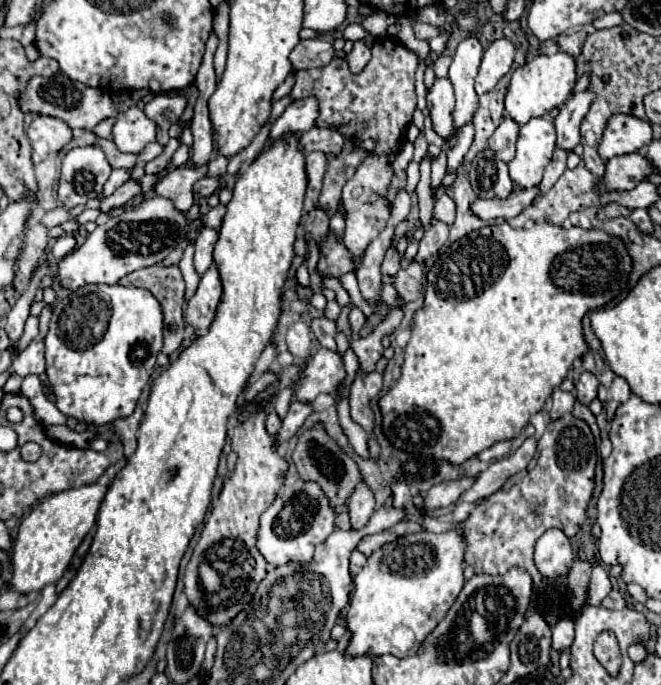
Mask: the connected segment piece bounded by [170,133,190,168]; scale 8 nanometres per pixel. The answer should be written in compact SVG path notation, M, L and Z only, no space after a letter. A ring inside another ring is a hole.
M180 133L177 136L177 139L180 142L180 146L177 149L177 151L174 153L174 155L171 159L171 163L170 163L171 166L174 168L184 165L189 160L190 148L183 143L181 137L182 137L182 134Z

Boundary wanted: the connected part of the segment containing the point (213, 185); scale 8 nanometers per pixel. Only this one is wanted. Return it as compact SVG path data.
M201 178L201 180L193 186L193 190L201 194L201 198L209 198L211 194L219 192L219 188L221 188L221 182L219 182L217 178Z

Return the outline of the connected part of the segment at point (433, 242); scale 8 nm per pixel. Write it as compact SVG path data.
M433 220L433 226L425 232L423 240L421 240L421 246L419 246L419 252L417 252L417 260L421 264L425 264L431 256L435 256L441 246L447 242L449 238L449 228L447 224L439 222L439 220Z

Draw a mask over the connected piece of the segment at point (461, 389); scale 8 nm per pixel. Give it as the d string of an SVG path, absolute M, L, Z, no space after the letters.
M507 222L485 226L477 232L467 234L465 238L451 244L447 250L439 254L435 264L427 274L425 288L425 304L415 312L413 336L405 348L403 372L401 378L393 384L393 388L379 400L379 408L383 414L383 434L401 450L431 454L435 458L449 460L451 464L463 464L471 456L477 456L481 450L493 446L499 440L519 436L521 428L529 424L529 418L535 416L545 400L551 396L553 388L559 386L567 372L573 366L573 360L583 358L587 354L587 342L583 338L583 316L589 310L607 306L627 288L631 278L631 254L627 254L627 246L623 246L623 238L615 238L603 230L583 230L579 226L563 228L557 224L533 224L531 228L511 228Z

